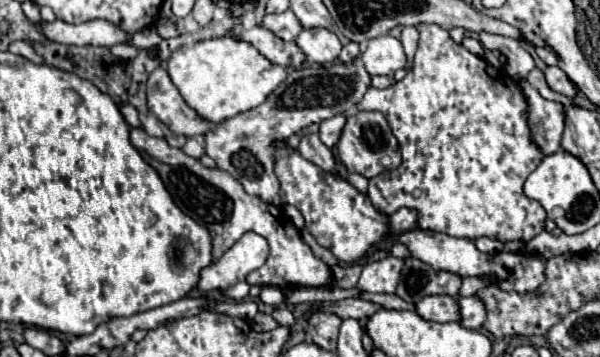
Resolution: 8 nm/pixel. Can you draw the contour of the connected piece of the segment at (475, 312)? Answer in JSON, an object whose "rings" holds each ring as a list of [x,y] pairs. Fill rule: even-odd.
{"rings":[[[459,297],[459,315],[461,325],[467,329],[479,329],[485,321],[485,307],[477,297]]]}

